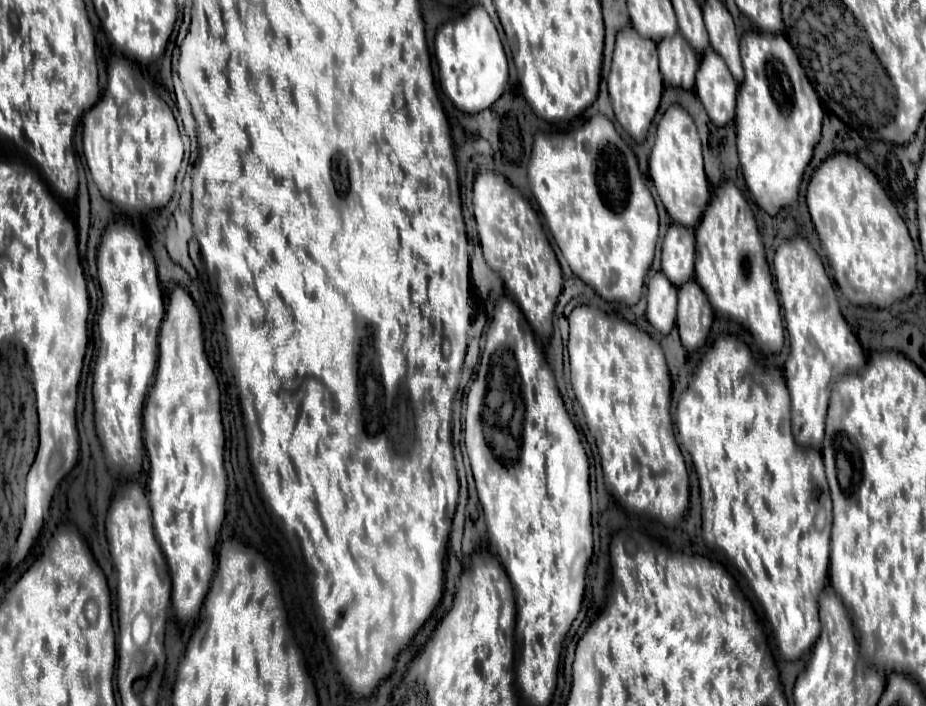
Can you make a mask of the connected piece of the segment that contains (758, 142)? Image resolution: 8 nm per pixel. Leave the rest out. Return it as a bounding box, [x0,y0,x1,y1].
[735,32,823,216]

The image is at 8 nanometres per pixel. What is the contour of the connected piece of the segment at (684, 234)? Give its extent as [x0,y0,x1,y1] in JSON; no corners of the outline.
[661,224,695,286]

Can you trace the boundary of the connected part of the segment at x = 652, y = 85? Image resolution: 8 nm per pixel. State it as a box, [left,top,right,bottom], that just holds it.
[607,26,663,142]

